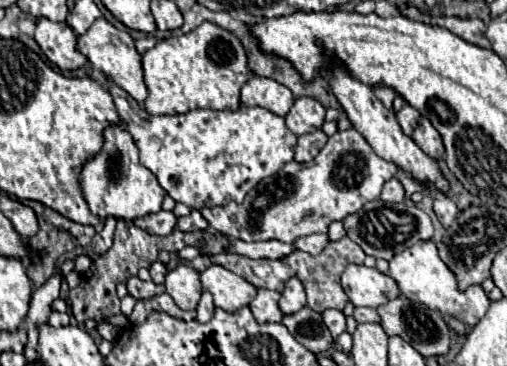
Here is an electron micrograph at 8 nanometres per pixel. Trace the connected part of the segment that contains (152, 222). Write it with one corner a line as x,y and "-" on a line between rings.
156,212
156,214
146,214
142,218
136,218
134,224
150,234
158,234
158,236
168,236
174,230
174,222
176,216
172,212

